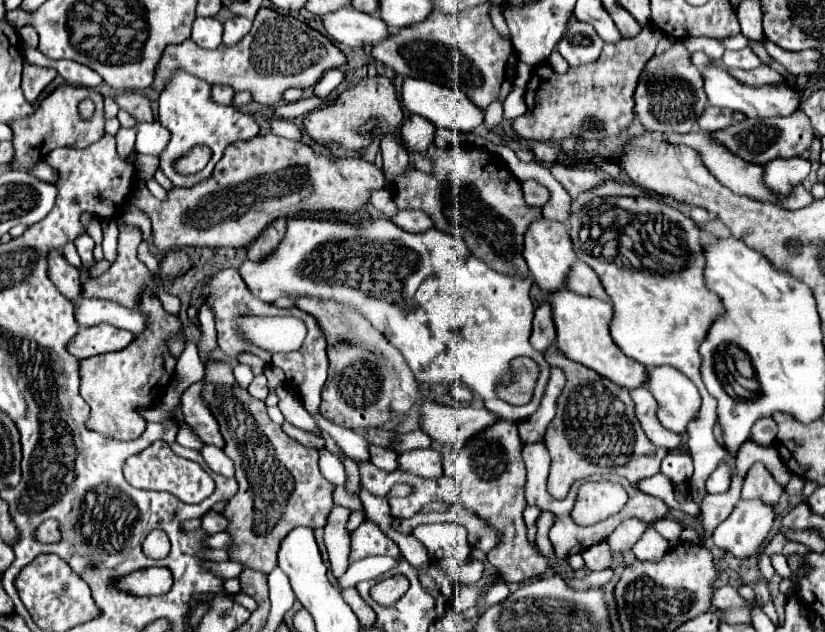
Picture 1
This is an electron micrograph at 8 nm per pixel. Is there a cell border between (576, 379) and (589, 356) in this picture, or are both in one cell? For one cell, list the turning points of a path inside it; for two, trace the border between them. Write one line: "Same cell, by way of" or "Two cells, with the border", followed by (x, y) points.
Two cells, with the border (555, 343), (561, 354), (566, 356), (566, 359), (574, 360), (576, 363), (597, 372), (599, 376), (608, 378), (611, 382), (628, 388), (630, 391)

